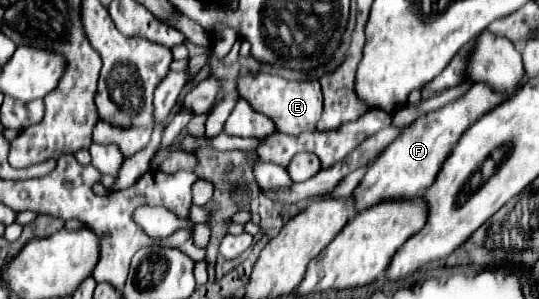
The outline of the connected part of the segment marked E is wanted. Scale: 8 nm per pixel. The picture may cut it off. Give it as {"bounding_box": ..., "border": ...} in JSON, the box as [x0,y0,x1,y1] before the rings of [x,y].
{"bounding_box":[237,73,323,135],"border":[[[257,73],[253,77],[239,77],[237,81],[239,97],[247,99],[253,109],[269,115],[279,133],[287,135],[301,135],[305,131],[313,131],[317,125],[317,119],[321,119],[323,111],[323,95],[319,81],[307,81],[307,83],[293,83],[279,75],[269,73]]]}

